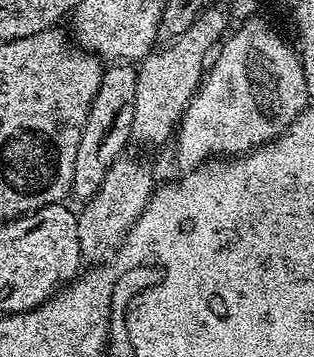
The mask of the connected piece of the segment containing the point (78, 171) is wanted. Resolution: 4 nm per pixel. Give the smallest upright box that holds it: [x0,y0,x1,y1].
[71,62,138,202]

